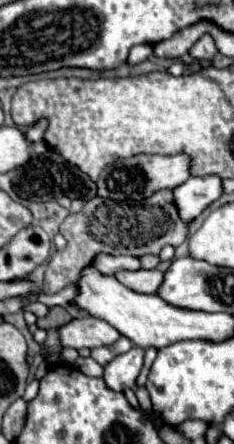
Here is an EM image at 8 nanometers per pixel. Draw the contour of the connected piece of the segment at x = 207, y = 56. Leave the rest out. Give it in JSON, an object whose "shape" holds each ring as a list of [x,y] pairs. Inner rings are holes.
{"shape":[[[202,35],[190,49],[190,55],[198,61],[210,61],[216,53],[216,45],[214,45],[214,39],[210,35]]]}

